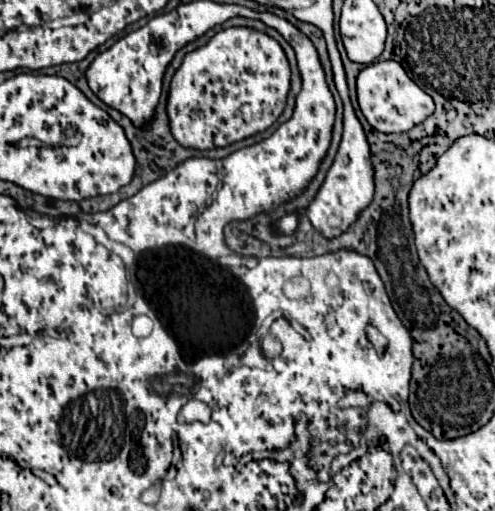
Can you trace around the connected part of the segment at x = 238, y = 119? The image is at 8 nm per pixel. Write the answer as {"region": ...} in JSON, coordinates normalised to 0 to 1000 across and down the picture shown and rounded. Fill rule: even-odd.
{"region":[[[459,55],[434,67],[410,94],[374,110],[366,133],[349,149],[337,219],[345,231],[345,258],[362,282],[378,290],[418,294],[430,286],[463,286],[499,266],[539,254],[572,219],[584,184],[584,121],[572,94],[543,70],[507,55]]]}

